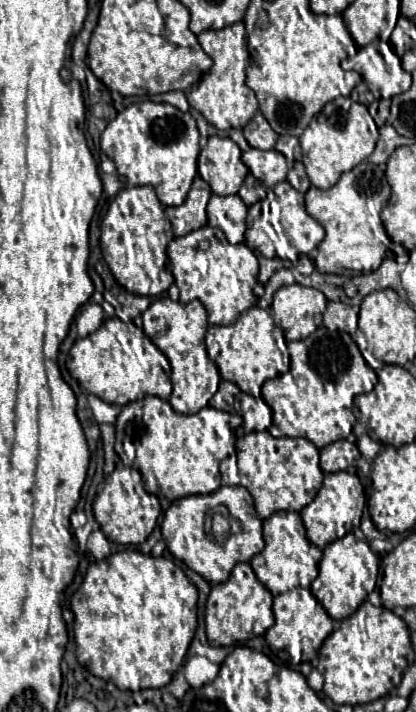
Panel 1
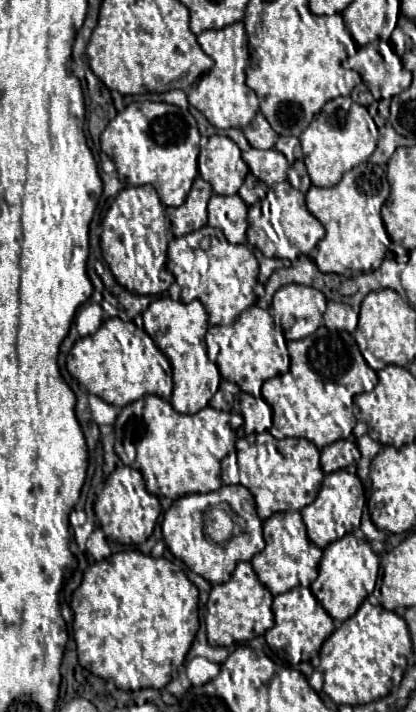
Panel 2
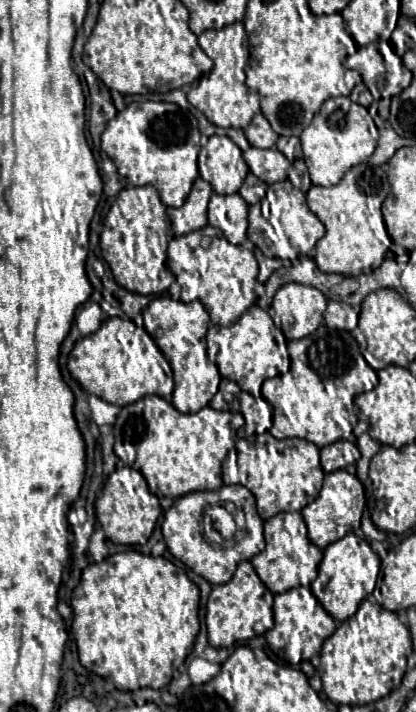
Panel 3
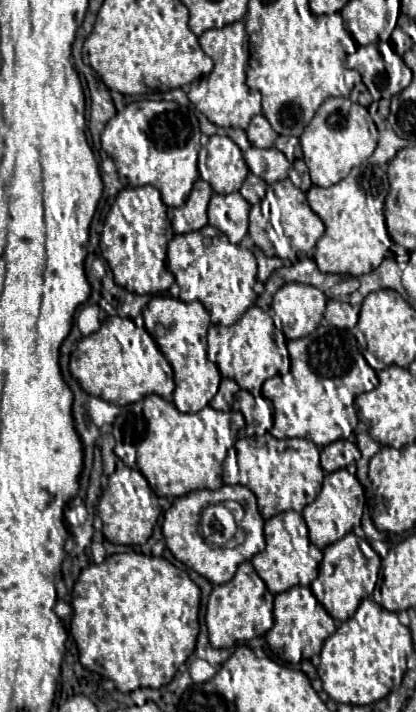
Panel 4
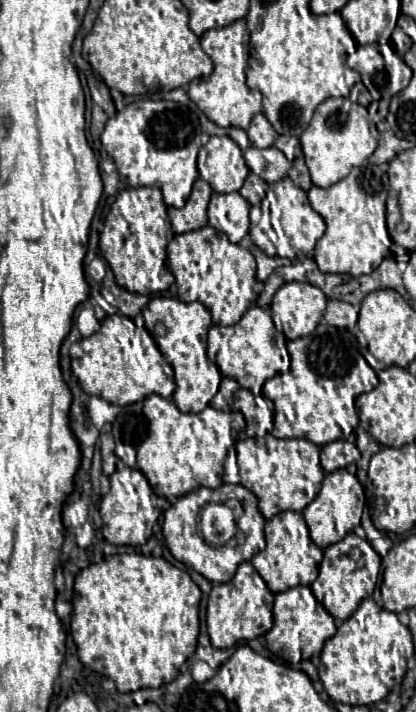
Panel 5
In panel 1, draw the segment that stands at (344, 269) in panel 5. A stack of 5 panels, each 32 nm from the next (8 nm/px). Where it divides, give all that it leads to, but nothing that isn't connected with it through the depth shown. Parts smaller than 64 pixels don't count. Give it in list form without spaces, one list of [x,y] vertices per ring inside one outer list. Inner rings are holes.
[[[362,162],[350,172],[344,172],[338,184],[328,190],[312,186],[306,192],[306,212],[326,230],[326,236],[318,244],[314,258],[314,264],[320,272],[352,278],[374,272],[382,264],[390,240],[384,232],[380,212],[388,198],[390,186],[386,182],[384,170],[372,162]]]

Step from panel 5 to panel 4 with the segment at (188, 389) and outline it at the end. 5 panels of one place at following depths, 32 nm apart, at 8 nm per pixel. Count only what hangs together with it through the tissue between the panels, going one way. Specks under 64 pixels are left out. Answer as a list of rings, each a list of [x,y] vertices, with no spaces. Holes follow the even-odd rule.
[[[154,296],[142,312],[150,336],[156,340],[160,352],[166,356],[174,370],[174,404],[180,412],[200,412],[210,404],[218,392],[222,376],[214,362],[206,358],[206,332],[210,314],[200,302],[180,302],[168,296]]]

